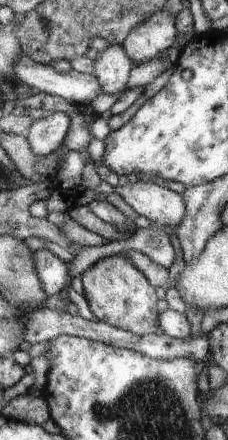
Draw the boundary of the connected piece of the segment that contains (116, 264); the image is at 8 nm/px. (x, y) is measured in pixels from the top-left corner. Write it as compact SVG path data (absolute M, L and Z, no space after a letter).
M116 254L100 259L81 273L83 295L89 304L89 309L97 319L106 321L114 327L134 333L134 335L158 333L158 297L156 289L139 268L128 259L126 254Z

